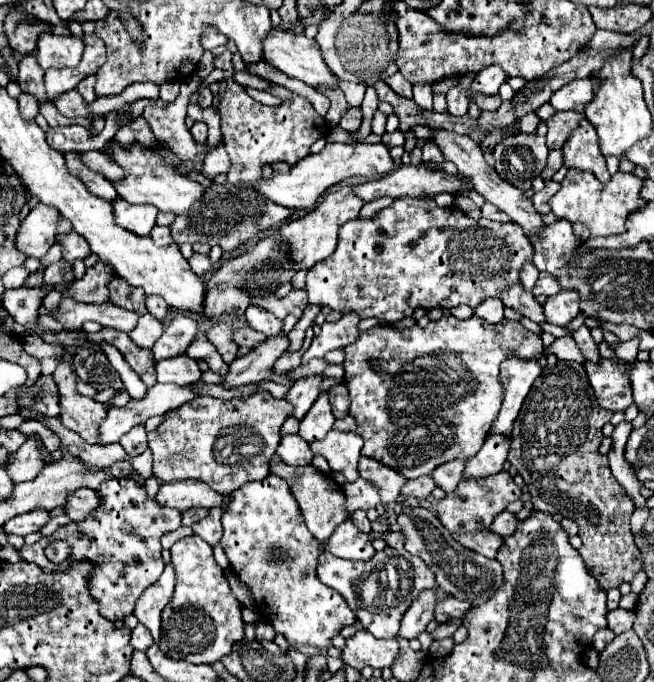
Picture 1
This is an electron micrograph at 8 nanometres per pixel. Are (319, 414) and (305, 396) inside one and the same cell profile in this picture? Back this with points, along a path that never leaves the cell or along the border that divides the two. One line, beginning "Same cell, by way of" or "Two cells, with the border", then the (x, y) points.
Two cells, with the border (299, 420), (302, 420), (304, 415), (312, 408), (321, 392)

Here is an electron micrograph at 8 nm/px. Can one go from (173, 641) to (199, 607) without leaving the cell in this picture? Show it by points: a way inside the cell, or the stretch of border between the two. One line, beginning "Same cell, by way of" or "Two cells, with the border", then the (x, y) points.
Same cell, by way of (194, 628)

